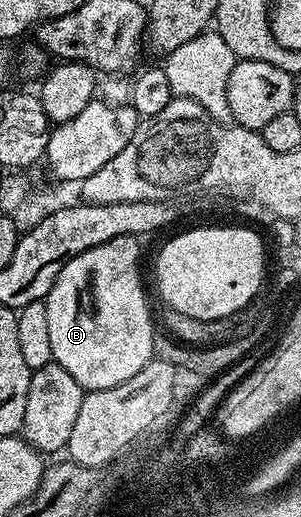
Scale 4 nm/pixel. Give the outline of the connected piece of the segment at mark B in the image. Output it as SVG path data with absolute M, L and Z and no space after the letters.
M121 235L120 237L112 237L112 241L104 241L104 245L96 245L92 249L72 257L72 261L68 261L68 265L64 265L64 269L60 269L52 289L46 294L44 302L48 309L48 333L52 340L53 362L68 369L68 373L72 373L72 377L76 377L76 381L82 386L83 392L112 389L116 385L122 385L124 381L135 377L140 369L143 369L151 359L155 358L154 332L156 324L154 324L153 317L150 316L150 307L146 304L146 291L142 288L142 271L138 268L142 263L142 247L138 243L141 242L133 235Z

